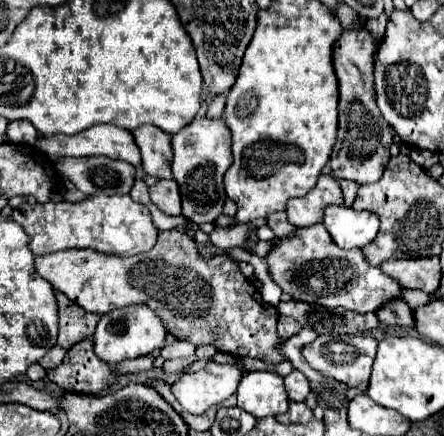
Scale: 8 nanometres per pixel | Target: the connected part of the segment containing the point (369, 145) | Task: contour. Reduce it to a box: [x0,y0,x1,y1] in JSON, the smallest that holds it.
[329,24,391,184]

